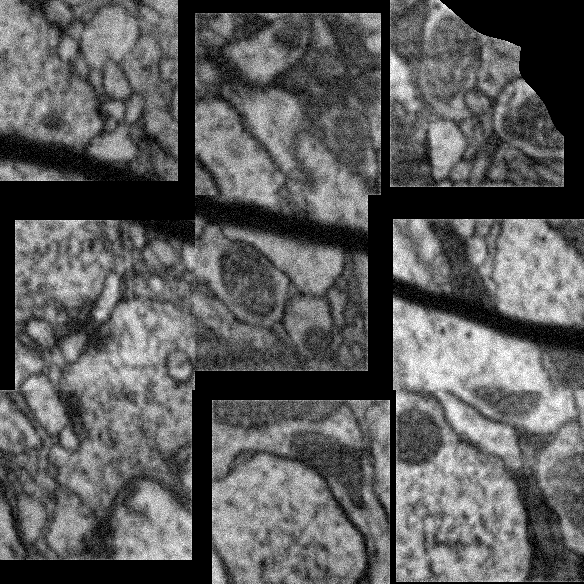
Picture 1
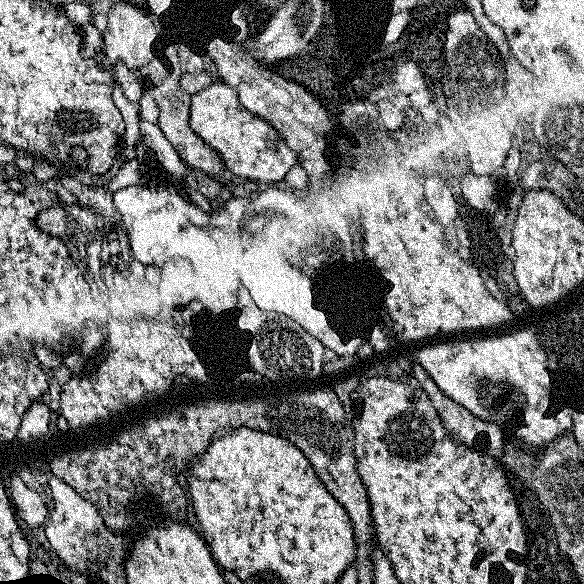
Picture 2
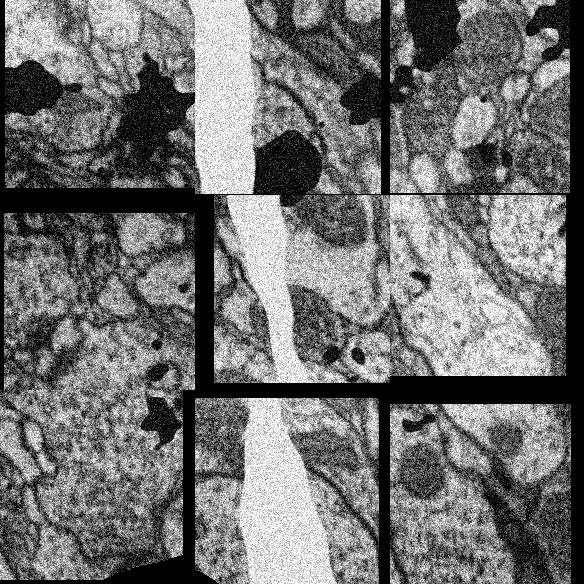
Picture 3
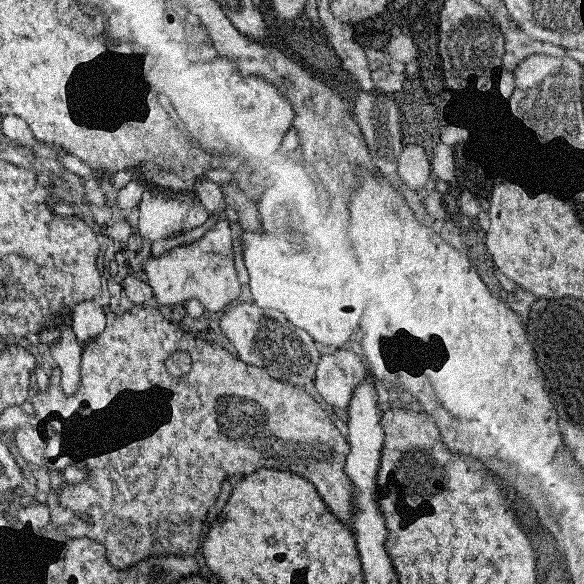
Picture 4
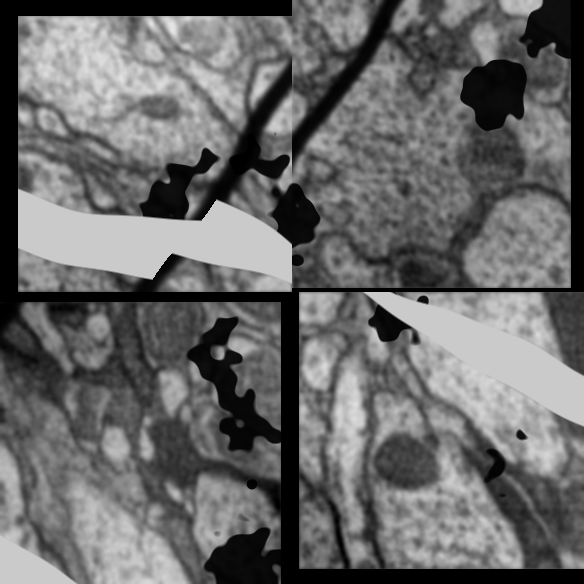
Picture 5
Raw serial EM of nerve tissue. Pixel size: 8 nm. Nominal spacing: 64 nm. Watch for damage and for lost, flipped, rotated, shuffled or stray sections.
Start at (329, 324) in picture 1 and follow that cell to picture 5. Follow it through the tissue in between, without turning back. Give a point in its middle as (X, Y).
(322, 351)

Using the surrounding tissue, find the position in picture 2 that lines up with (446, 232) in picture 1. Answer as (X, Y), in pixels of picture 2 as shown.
(465, 200)

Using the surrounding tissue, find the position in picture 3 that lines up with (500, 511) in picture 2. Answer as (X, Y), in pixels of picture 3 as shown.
(489, 547)

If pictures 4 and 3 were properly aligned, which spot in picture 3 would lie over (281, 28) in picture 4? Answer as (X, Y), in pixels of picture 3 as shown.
(302, 31)

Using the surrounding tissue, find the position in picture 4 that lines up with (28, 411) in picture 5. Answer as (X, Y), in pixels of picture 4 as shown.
(327, 131)

